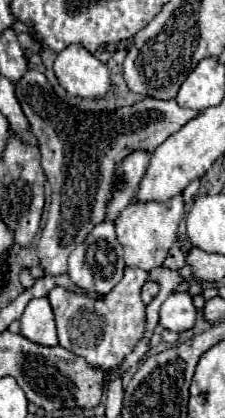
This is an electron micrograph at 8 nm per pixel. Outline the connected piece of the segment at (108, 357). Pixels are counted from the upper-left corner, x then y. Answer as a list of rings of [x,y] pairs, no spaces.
[[[125,266],[121,282],[101,298],[89,298],[69,288],[55,286],[49,292],[49,302],[57,320],[59,346],[85,358],[93,368],[111,370],[119,366],[145,334],[145,304],[141,300],[141,286],[147,278],[149,274],[145,270]]]

